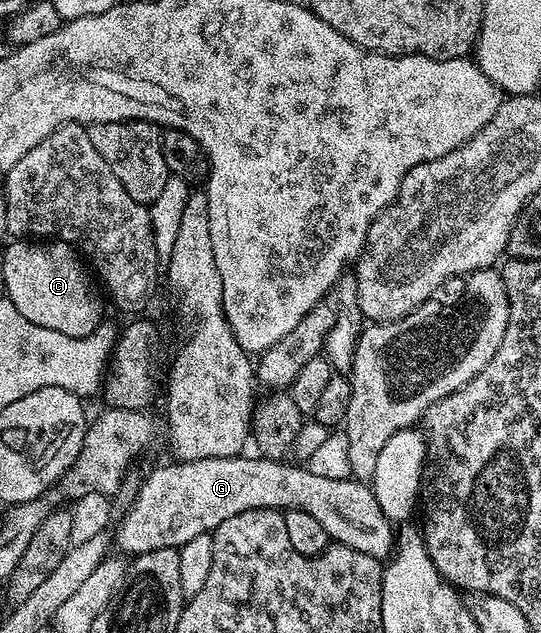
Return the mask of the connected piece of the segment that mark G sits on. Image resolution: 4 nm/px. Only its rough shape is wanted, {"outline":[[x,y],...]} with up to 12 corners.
{"outline":[[278,459],[155,467],[113,539],[181,548],[249,509],[309,513],[380,561],[393,523],[366,482]]}

